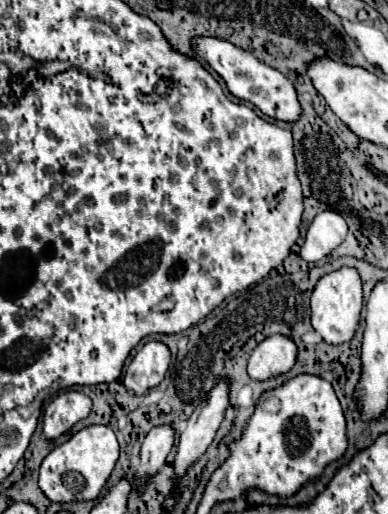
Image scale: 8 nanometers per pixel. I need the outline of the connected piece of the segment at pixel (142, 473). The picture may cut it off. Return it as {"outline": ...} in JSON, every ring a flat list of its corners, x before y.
{"outline":[[162,424,162,426,154,426,140,450,140,468,136,470,136,478,138,478,138,490,142,492,146,478,152,476,154,472,158,472,164,462,166,456,170,452,170,448,174,446,174,426,172,424]]}

